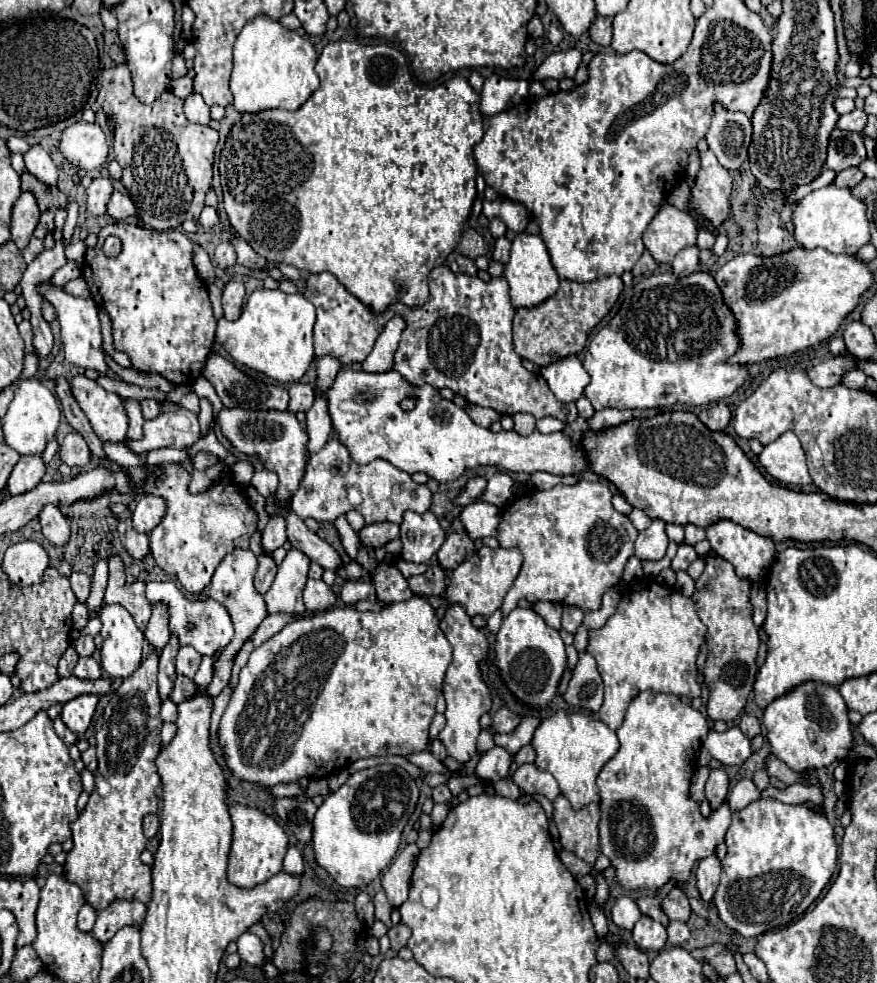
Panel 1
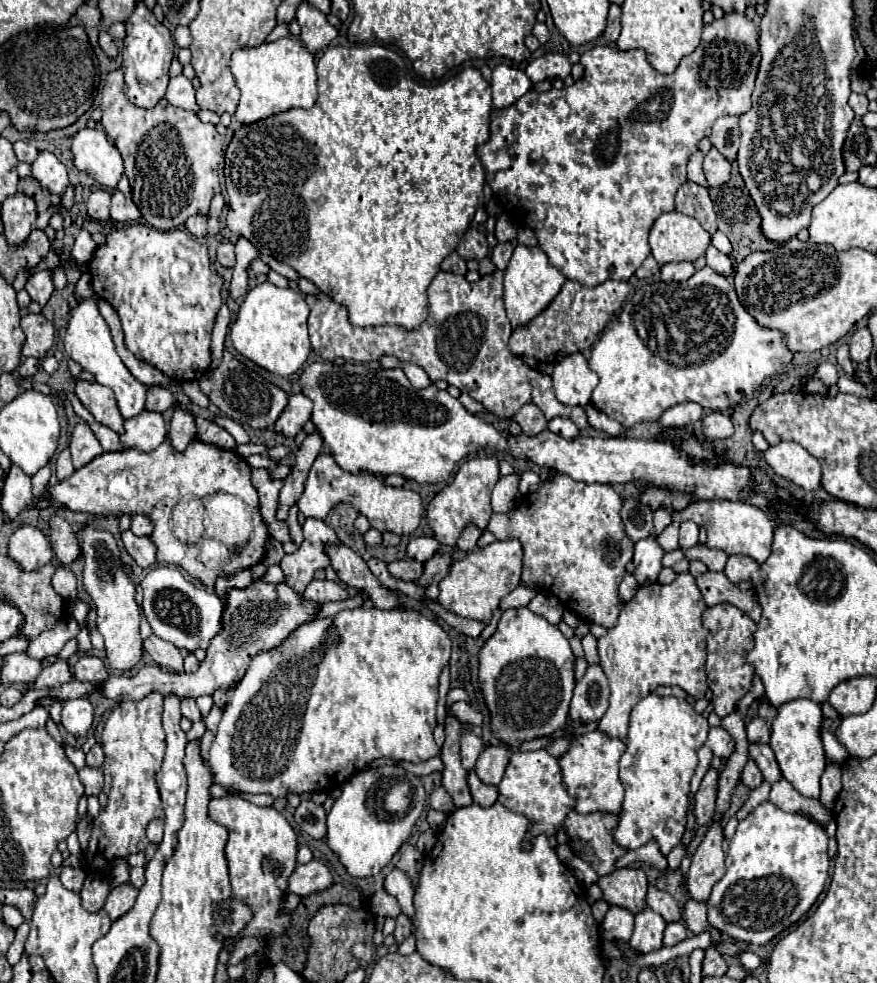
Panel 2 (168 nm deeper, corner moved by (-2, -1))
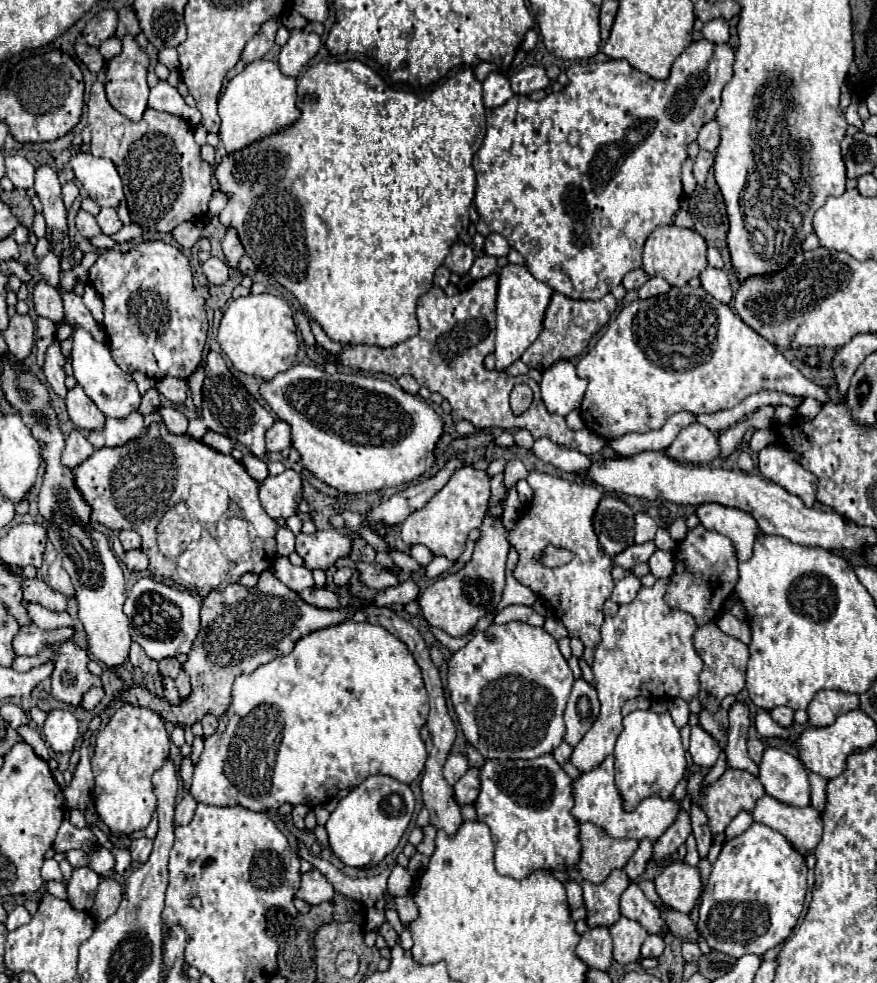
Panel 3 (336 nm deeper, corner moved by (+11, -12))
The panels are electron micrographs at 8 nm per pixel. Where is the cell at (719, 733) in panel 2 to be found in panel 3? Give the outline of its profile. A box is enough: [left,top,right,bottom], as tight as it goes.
[690,726,720,768]

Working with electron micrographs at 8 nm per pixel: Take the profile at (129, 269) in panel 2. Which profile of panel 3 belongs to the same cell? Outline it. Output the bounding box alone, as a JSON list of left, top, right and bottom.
[88,240,210,380]

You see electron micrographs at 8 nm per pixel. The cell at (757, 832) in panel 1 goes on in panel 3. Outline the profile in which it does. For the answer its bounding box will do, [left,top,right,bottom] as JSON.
[698,822,808,958]

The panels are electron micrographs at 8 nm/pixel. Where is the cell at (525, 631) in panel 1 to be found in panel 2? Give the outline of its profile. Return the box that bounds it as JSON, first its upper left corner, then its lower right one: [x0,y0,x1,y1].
[479,607,575,747]

